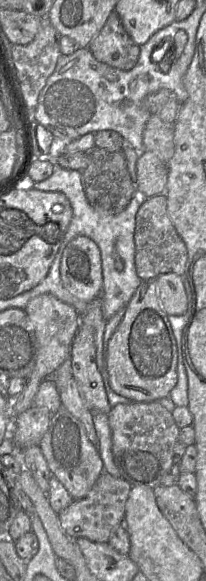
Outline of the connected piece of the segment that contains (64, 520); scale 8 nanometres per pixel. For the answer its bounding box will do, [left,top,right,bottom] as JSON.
[58,471,132,543]

